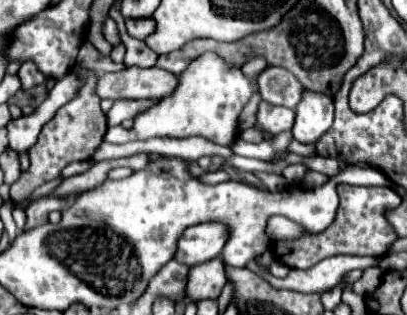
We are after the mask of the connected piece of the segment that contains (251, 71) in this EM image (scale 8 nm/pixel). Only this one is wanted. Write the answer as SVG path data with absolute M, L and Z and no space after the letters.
M253 59L253 61L249 61L249 63L243 67L243 75L245 75L247 79L255 81L255 79L259 77L259 73L261 73L265 67L267 67L265 59Z

